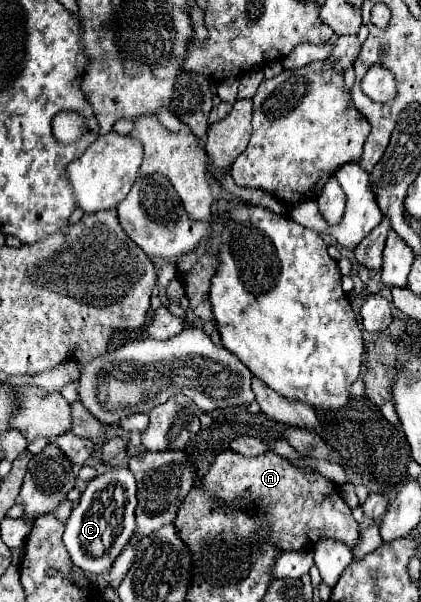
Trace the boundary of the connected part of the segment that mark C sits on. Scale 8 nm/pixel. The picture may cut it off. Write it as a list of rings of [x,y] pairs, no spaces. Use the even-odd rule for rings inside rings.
[[[126,466],[110,468],[110,472],[104,472],[88,482],[86,490],[80,496],[78,506],[72,510],[72,516],[68,518],[66,532],[64,532],[64,546],[70,552],[74,566],[91,574],[102,574],[110,570],[112,562],[126,548],[126,544],[136,528],[136,518],[134,518],[134,510],[138,505],[136,485],[134,474],[130,474],[130,470]],[[116,484],[122,484],[122,488],[124,488],[126,506],[124,506],[122,520],[118,520],[118,524],[112,524],[112,514],[116,510],[116,502],[114,502],[112,494],[114,494]],[[112,534],[114,534],[114,540],[112,540]]]

